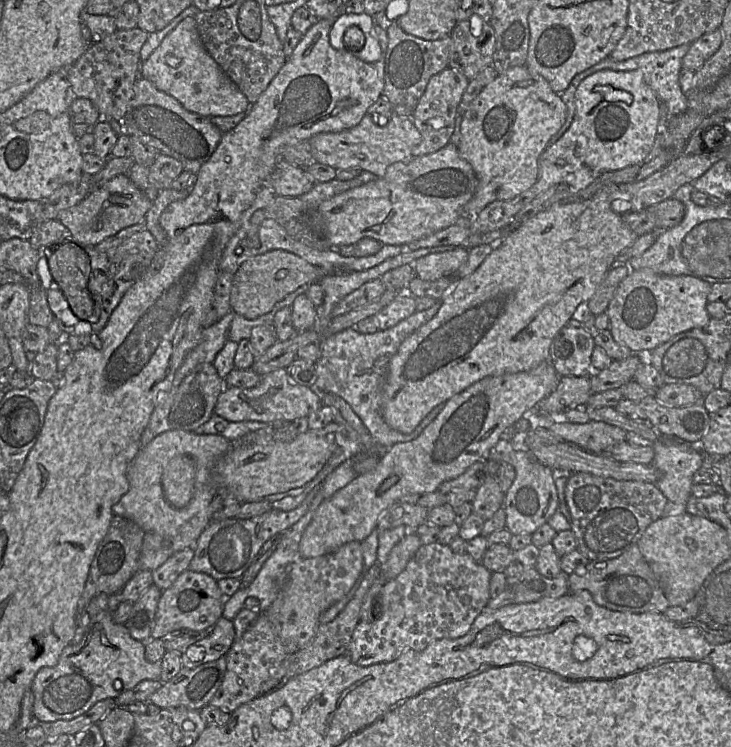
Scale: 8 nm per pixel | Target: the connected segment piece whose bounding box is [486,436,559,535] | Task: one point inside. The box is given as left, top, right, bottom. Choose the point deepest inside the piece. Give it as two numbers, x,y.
532,499

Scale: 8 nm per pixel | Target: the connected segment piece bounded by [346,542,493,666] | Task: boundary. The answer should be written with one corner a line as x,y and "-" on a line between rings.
438,542
422,545
404,571
395,579
385,582
381,590
381,617
372,622
359,622
346,654
357,665
370,666
394,661
409,650
421,651
431,642
439,639
456,639
466,635
491,599
492,574
481,562
475,561
468,553
454,553
448,545

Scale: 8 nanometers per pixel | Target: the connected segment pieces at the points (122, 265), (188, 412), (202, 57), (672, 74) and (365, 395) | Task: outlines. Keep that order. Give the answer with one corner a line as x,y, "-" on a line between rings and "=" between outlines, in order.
148,230
136,232
127,240
122,242
119,246
108,251
99,251
95,246
83,247
91,265
91,273
88,279
88,291
94,303
94,314
86,321
79,320
77,324
73,324
74,333
70,335
80,334
97,334
108,322
112,312
120,303
126,291
144,274
149,265
151,264
159,247
156,239
=
213,363
198,364
182,381
169,413
172,429
194,431
214,413
218,396
225,389
=
190,16
183,19
141,64
140,77
151,81
159,90
173,96
188,111
204,117
233,116
247,111
253,105
208,53
200,38
197,22
=
683,44
664,51
647,52
624,61
615,61
611,57
607,57
598,64
577,74
572,79
569,87
563,93
561,93
561,98
567,107
567,118
561,129
550,139
549,145
560,139
573,122
576,114
575,94
579,84
586,77
604,69
610,69
614,71
641,71
643,73
645,83
652,89
660,103
666,106
669,118
684,113
688,109
688,98
687,95
682,92
680,87
679,73
683,67
682,59
688,52
690,45
691,44
=
437,300
429,309
417,310
413,315
387,330
364,334
351,327
325,337
320,343
321,357
315,362
317,380
310,388
316,392
327,391
344,399
360,417
374,440
386,449
395,443
416,439
433,421
437,411
444,409
445,403
434,407
412,433
403,434
391,428
382,417
382,389
387,379
390,361
402,342
431,320
440,307
441,301

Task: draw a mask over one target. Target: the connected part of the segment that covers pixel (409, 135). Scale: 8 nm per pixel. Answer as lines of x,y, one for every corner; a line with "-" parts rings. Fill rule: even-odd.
367,114
356,126
340,132
322,132
309,139
315,163
326,164
337,170
357,169
382,177
389,165
410,160
413,148
422,141
411,117
392,115
374,122

